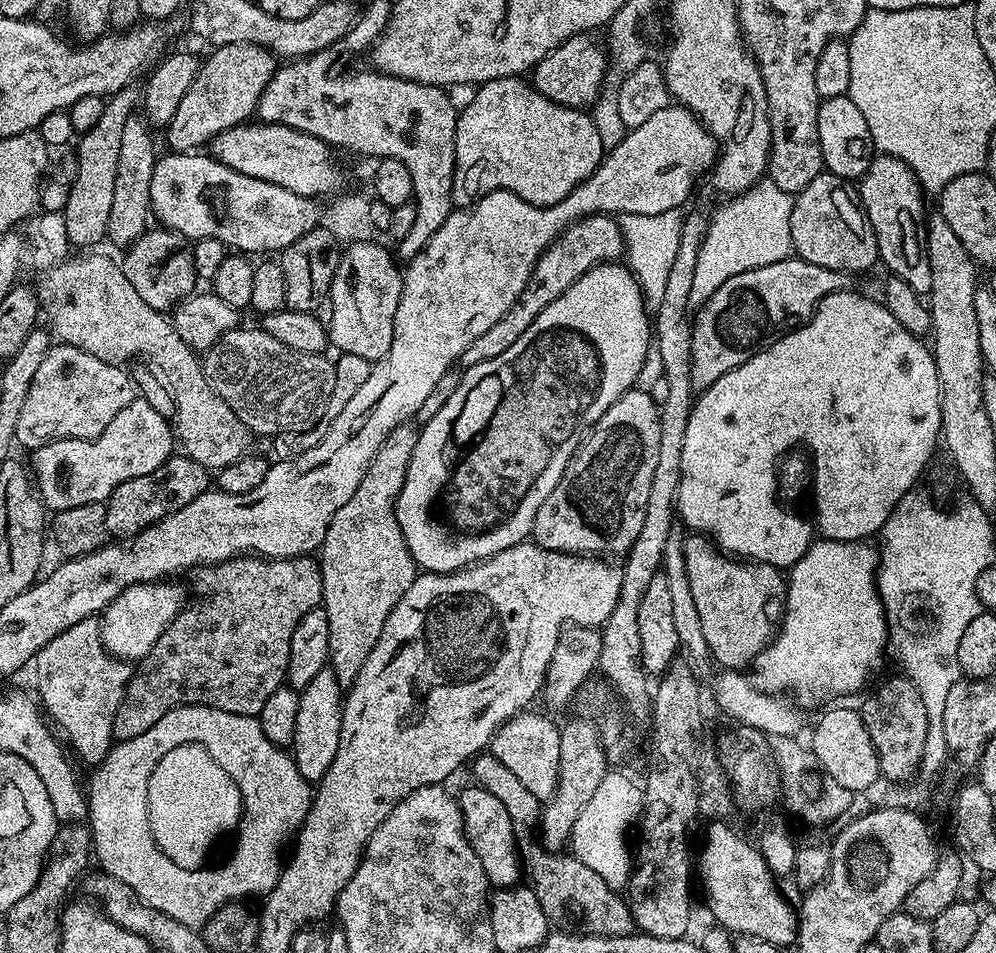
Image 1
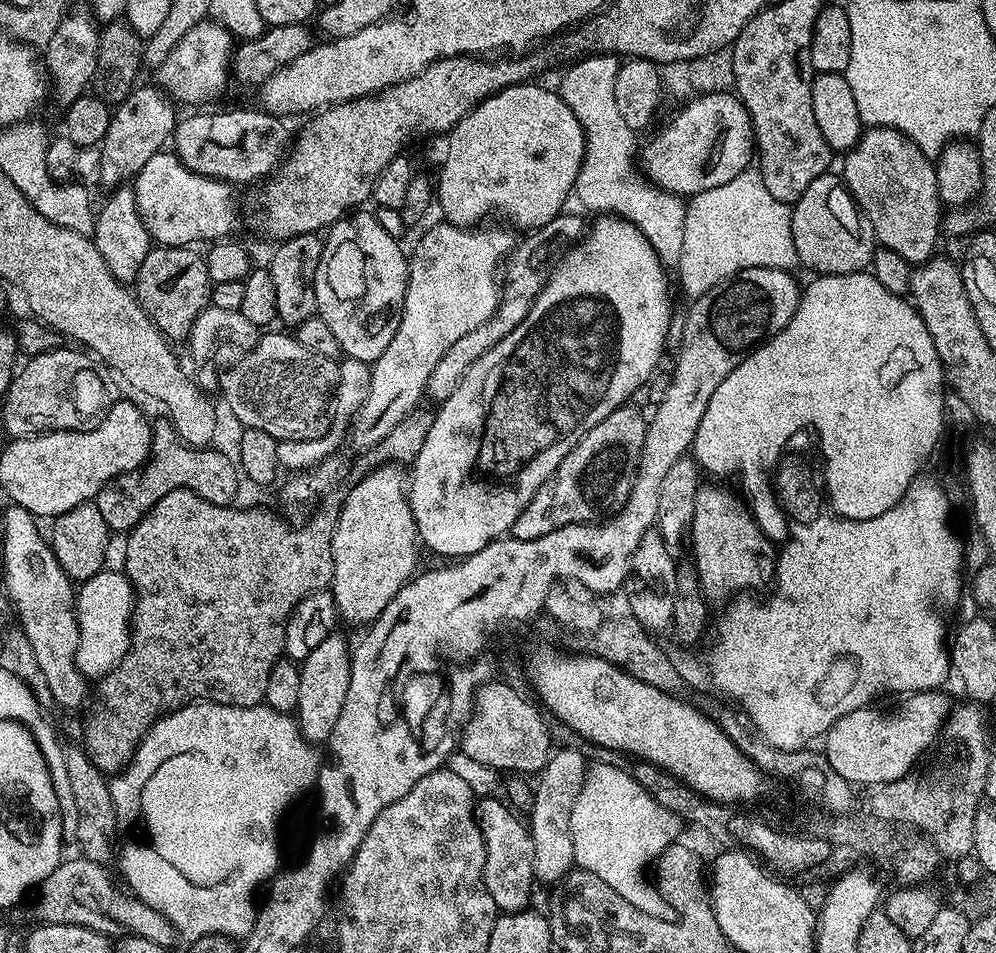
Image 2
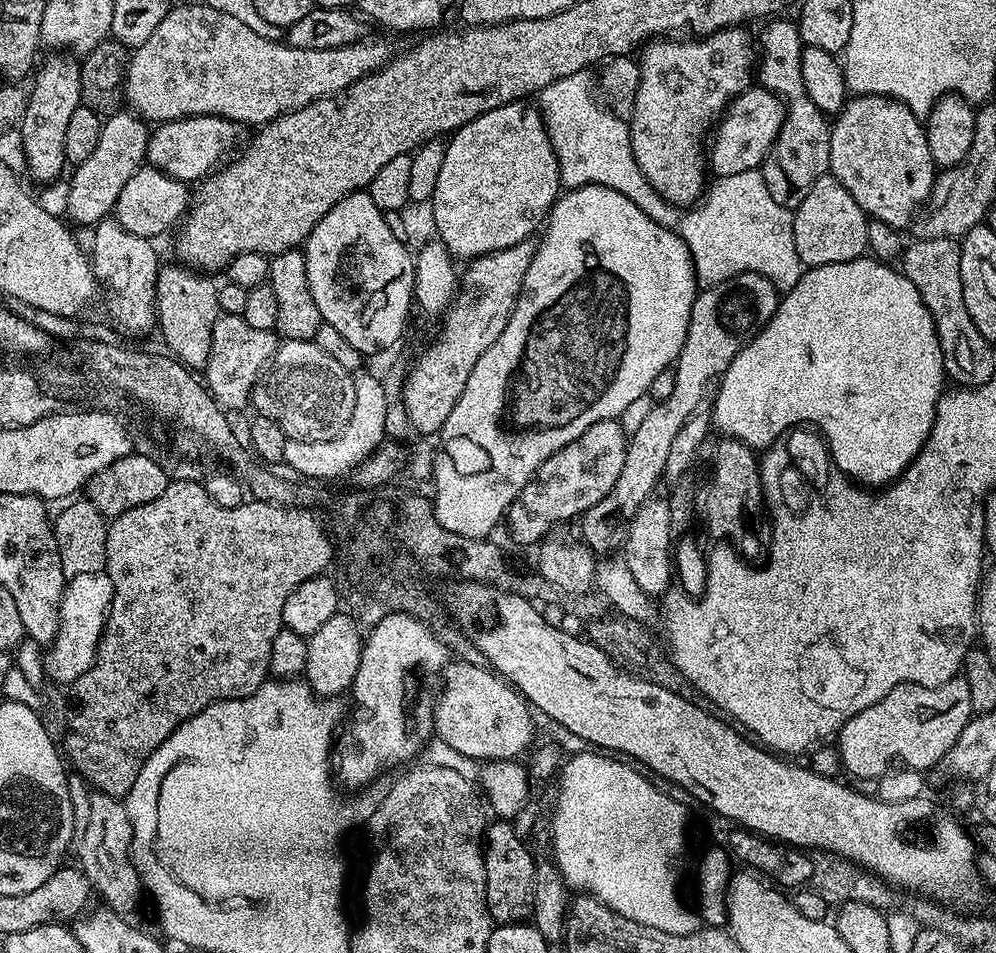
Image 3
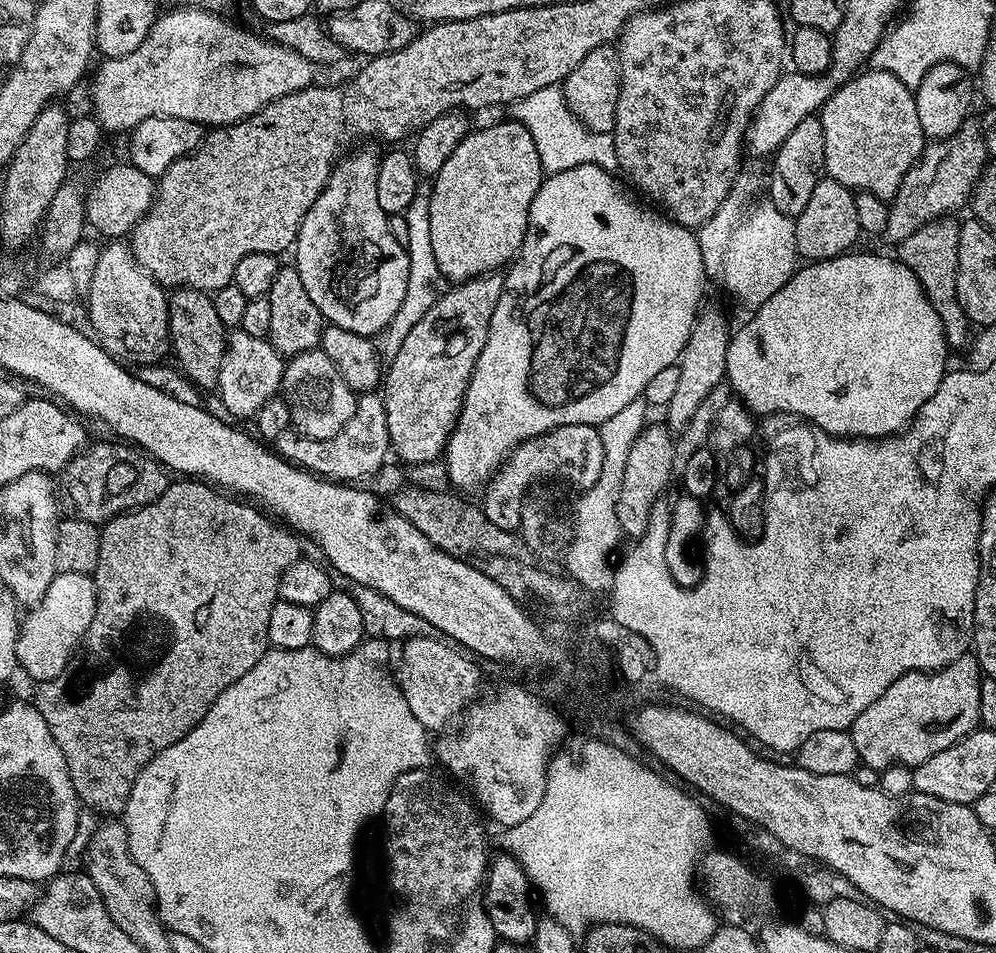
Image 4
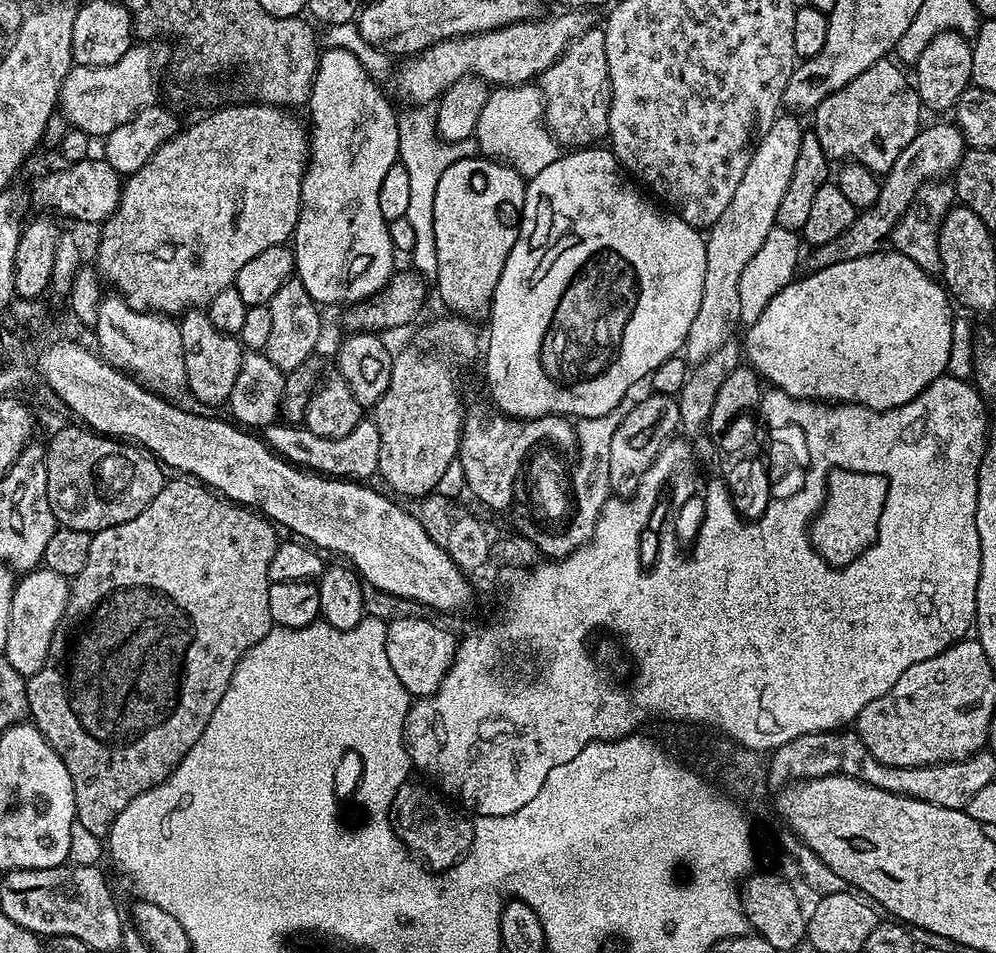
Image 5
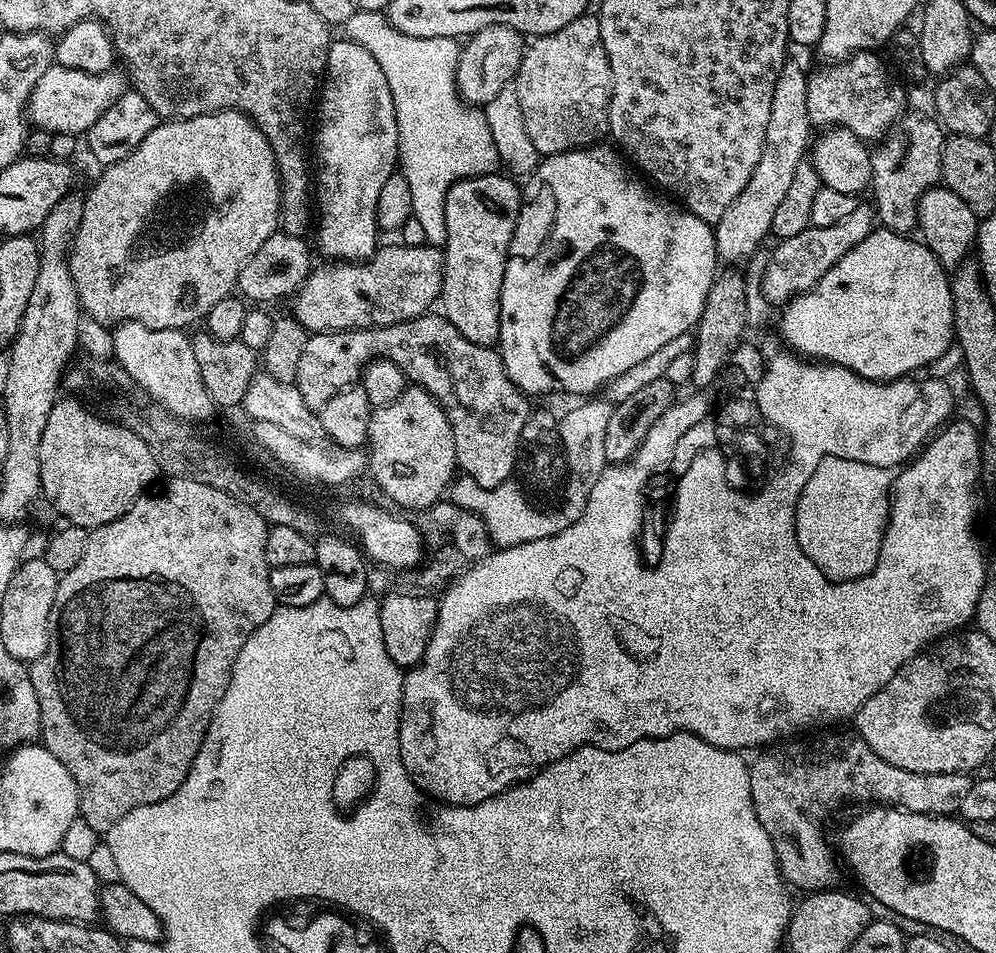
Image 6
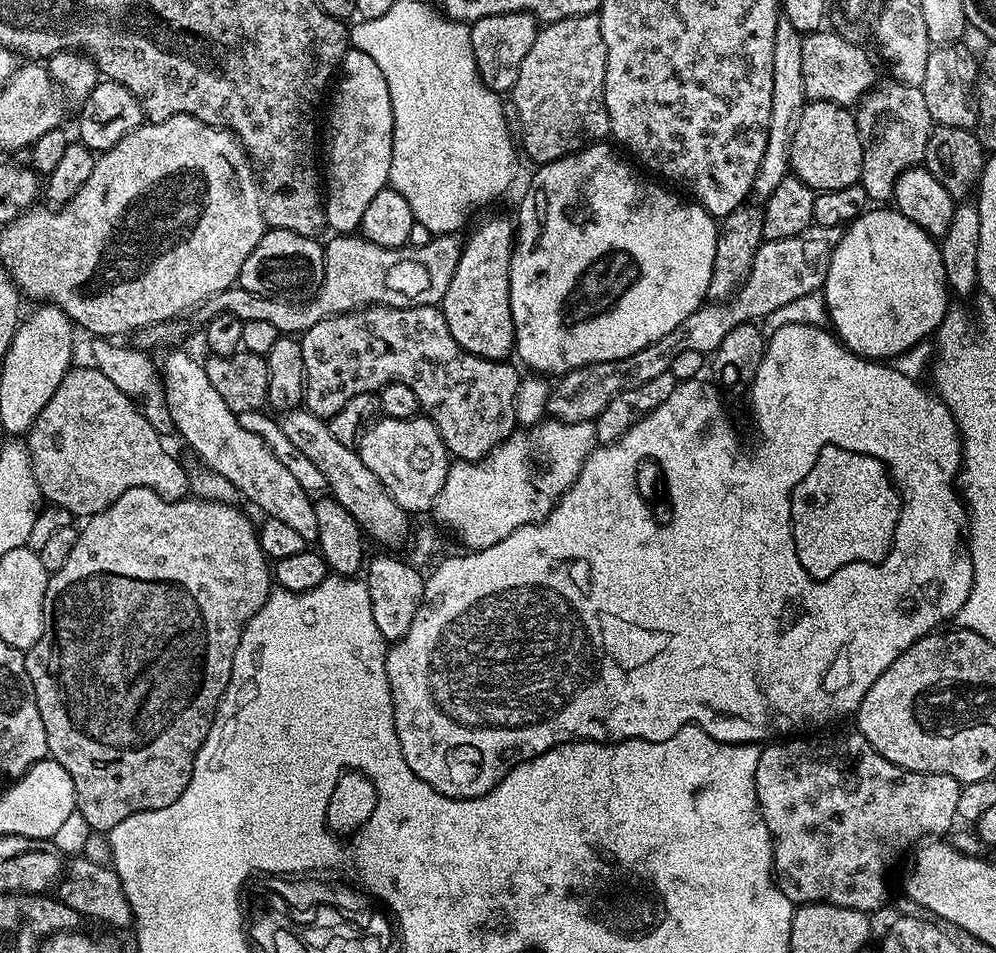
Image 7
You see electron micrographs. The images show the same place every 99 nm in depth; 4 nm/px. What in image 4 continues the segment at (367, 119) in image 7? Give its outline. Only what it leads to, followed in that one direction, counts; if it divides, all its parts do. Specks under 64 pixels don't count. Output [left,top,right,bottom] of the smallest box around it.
[294,152,410,338]

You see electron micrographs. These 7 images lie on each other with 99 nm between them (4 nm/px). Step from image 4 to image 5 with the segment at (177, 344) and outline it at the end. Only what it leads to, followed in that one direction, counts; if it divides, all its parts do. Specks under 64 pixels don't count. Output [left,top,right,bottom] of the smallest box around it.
[179,310,246,408]

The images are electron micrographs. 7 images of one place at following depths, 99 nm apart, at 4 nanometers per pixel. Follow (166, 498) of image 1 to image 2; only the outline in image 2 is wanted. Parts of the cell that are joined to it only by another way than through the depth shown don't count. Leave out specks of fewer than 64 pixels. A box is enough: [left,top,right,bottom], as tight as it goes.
[95,419,242,534]

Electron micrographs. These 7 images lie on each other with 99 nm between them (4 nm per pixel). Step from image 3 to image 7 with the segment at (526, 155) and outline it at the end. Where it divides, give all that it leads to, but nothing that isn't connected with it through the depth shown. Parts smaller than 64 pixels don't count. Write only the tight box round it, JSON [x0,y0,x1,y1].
[442,216,516,361]

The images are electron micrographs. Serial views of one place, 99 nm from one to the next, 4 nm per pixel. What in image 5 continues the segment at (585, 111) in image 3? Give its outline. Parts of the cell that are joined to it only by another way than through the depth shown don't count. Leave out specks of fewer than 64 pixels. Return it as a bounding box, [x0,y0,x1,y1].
[474,83,562,178]

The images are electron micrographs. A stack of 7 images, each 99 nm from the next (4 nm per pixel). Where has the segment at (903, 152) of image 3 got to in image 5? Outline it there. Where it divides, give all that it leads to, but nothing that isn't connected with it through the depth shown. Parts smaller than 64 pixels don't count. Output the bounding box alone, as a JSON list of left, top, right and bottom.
[814,58,922,174]

